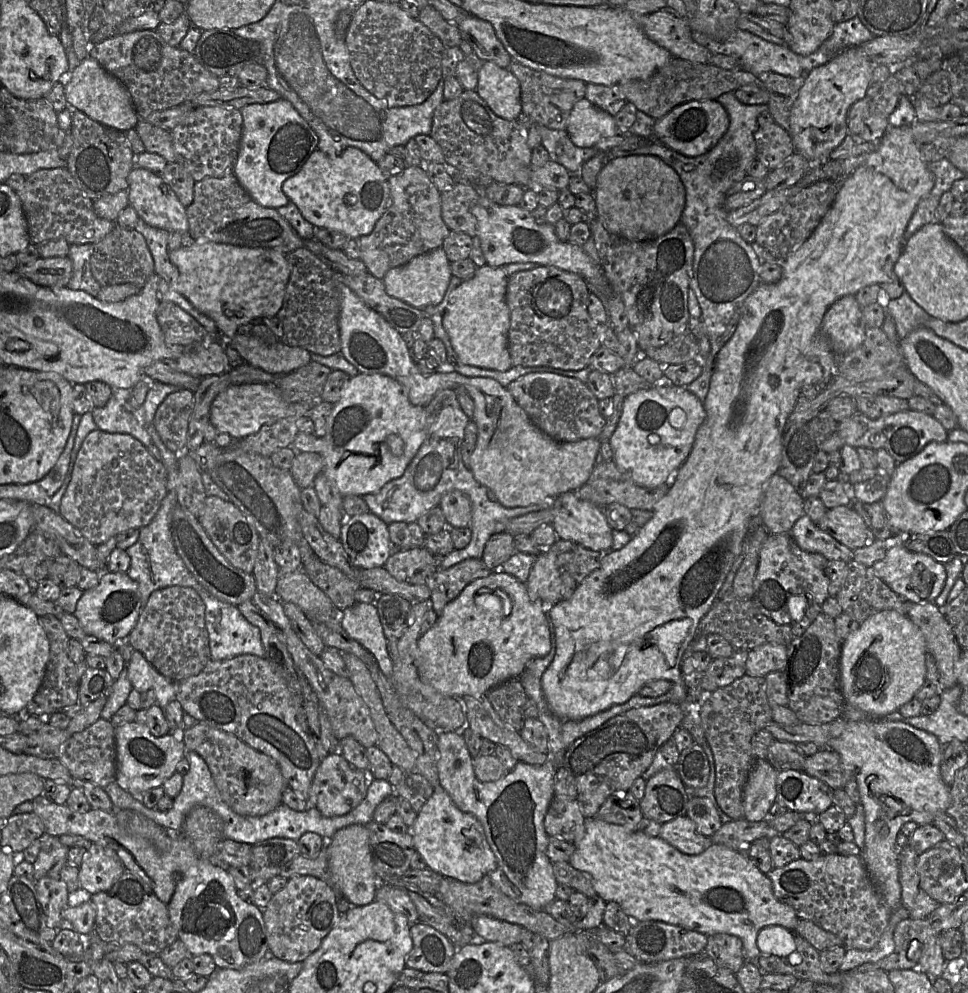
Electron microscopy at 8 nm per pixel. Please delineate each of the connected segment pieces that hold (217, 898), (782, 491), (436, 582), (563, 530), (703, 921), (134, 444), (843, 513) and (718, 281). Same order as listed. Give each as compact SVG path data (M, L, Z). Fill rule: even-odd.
M43 795L32 800L32 804L32 812L42 820L46 834L55 837L64 834L82 836L102 846L120 860L126 871L139 875L147 882L155 895L165 904L170 920L177 930L178 938L185 944L190 956L208 954L213 958L218 969L241 969L260 961L269 952L263 909L242 900L227 869L200 857L190 841L180 832L167 829L172 839L171 849L168 852L161 852L150 841L125 832L118 825L113 813L92 808L81 814L71 810L66 804L58 805Z
M778 472L769 480L760 509L761 524L770 534L789 534L795 522L805 514L804 499L798 490Z
M469 558L463 560L448 569L437 569L428 579L427 586L430 589L431 608L438 614L442 613L445 606L454 600L461 591L472 581L480 577L488 576L492 571L484 564L482 559Z
M573 491L551 501L555 508L552 526L558 538L581 544L591 550L612 550L613 528L602 508L580 499Z
M596 817L586 818L582 838L575 845L569 864L587 874L600 896L606 902L616 902L635 921L661 921L697 931L707 936L725 933L737 936L743 943L744 956L757 964L762 952L757 945L759 931L766 926L781 926L794 932L799 917L794 909L779 901L768 876L738 849L712 844L697 855L684 854L660 838L648 836L639 830L630 830Z
M96 429L86 436L78 452L59 514L92 544L98 546L126 530L148 525L166 495L166 485L165 466L155 460L140 441L129 434L107 433Z
M852 506L827 509L817 527L852 550L869 545L876 539Z
M734 92L724 93L716 100L729 115L729 127L720 141L705 154L689 157L655 140L633 150L637 155L647 152L647 155L663 160L676 171L685 187L685 207L681 222L688 229L694 243L690 287L699 302L703 331L710 342L710 351L703 359L702 373L685 387L703 402L709 391L717 354L734 334L746 298L762 283L759 268L763 262L753 246L728 222L724 200L730 188L749 174L757 158L754 133L760 127L757 122L759 114L768 111L767 104L743 104Z

